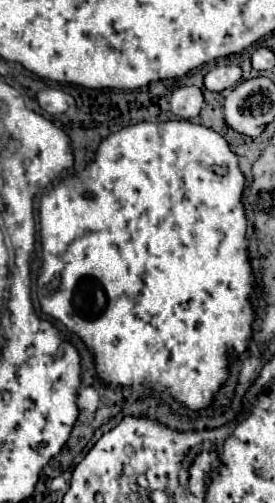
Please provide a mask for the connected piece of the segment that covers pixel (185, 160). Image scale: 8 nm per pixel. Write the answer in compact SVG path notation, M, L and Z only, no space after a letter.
M165 121L165 123L137 123L125 127L101 141L97 157L75 177L69 177L55 185L39 203L41 221L41 243L43 243L43 265L37 279L37 299L45 315L59 319L69 331L79 335L83 343L95 353L95 367L99 377L107 385L141 385L151 383L161 389L171 389L183 405L189 409L203 409L211 403L213 395L227 379L227 351L235 349L243 353L249 343L253 307L249 295L253 291L253 275L247 259L247 217L241 203L245 189L245 177L239 171L237 157L229 149L229 143L215 131L195 125L191 121Z

